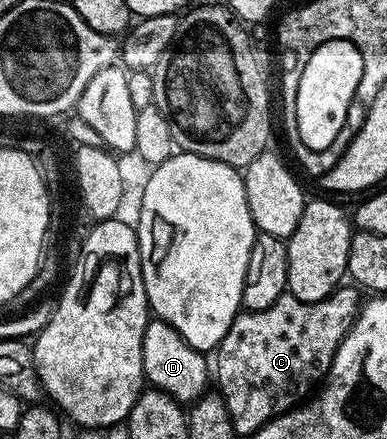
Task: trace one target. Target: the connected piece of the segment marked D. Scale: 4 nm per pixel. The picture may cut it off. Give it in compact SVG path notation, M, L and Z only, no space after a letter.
M151 319L147 323L143 331L143 371L146 382L152 388L182 403L198 401L211 385L211 365L210 362L209 365L205 362L205 357L206 354L202 350L192 349L183 339L183 335L179 335L179 331L175 331L175 327L171 327L166 321Z

